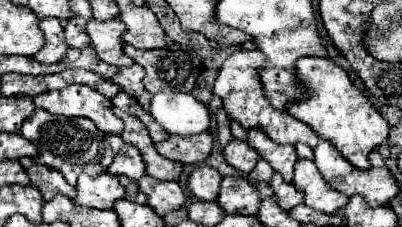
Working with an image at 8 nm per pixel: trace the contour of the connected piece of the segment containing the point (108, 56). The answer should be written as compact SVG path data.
M88 20L86 24L86 34L92 40L92 48L98 54L100 60L104 60L106 64L112 66L132 66L134 60L130 60L124 52L122 52L122 32L124 32L124 24L120 20Z

